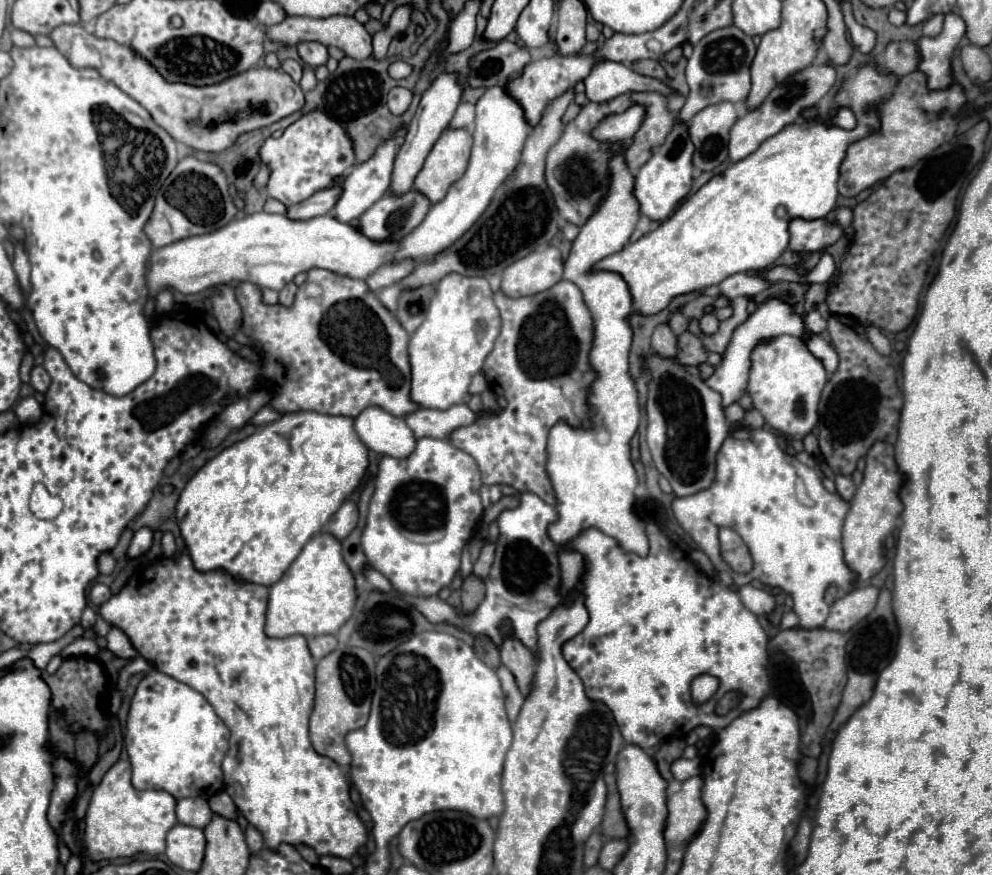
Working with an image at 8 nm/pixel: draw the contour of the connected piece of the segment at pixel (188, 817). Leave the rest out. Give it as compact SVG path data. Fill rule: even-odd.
M203 797L179 799L175 813L177 813L177 821L179 823L195 825L199 829L203 829L213 817L213 811L209 809L209 805L207 805L207 801Z

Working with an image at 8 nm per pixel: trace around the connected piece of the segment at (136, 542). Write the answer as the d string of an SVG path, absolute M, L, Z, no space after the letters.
M143 527L143 529L139 529L139 531L133 535L133 541L131 541L131 545L129 545L127 555L129 555L129 557L139 557L139 555L147 553L149 547L151 547L151 543L153 543L153 531L151 531L149 527Z

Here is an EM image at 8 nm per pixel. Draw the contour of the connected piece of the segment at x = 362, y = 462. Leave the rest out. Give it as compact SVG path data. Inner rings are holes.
M297 411L283 413L277 421L255 429L253 435L207 461L179 497L175 515L195 567L199 571L225 569L235 579L267 587L273 585L295 561L303 545L321 531L343 501L359 487L367 467L369 451L353 427L353 417Z

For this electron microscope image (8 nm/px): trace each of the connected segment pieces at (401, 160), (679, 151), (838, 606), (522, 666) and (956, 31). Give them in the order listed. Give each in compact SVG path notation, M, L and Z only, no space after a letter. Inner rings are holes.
M441 73L431 85L429 89L423 93L423 99L419 103L419 109L413 117L413 121L409 123L409 133L407 133L407 141L403 145L403 149L399 149L399 157L395 159L395 173L391 175L391 191L395 195L405 193L413 187L413 179L415 173L419 173L419 169L423 167L423 161L427 157L427 153L431 151L431 145L439 139L439 133L443 133L443 129L449 125L449 121L453 119L453 113L461 101L461 83L457 81L457 73Z
M679 117L669 131L667 139L655 149L651 159L635 173L635 197L641 203L641 213L649 219L663 221L671 215L671 211L677 207L677 203L689 193L691 181L693 181L693 143L689 139L687 123L683 123Z
M865 585L865 587L859 587L851 593L847 593L845 597L837 599L831 605L831 613L825 621L825 629L839 631L839 633L849 631L851 627L855 627L861 619L865 619L873 611L873 607L877 603L877 595L879 595L877 587Z
M509 621L501 623L501 633L503 633L501 663L515 673L515 679L517 679L517 685L519 685L521 693L527 695L529 689L531 689L531 677L533 677L533 671L535 671L533 651L527 649L521 641L511 637Z
M945 15L945 27L941 35L937 37L921 37L917 41L919 53L921 53L921 65L919 69L929 79L929 89L945 89L953 83L951 77L951 55L961 37L965 35L965 21L955 15Z

